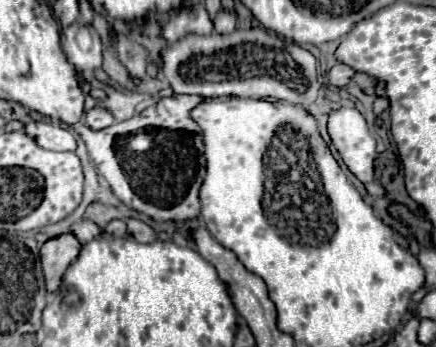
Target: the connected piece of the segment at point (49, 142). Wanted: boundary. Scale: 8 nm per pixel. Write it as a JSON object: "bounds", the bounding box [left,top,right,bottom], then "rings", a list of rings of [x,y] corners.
{"bounds":[24,122,76,152],"rings":[[[28,122],[24,126],[26,134],[42,148],[56,150],[56,152],[74,152],[76,150],[76,138],[70,130],[46,122]]]}

